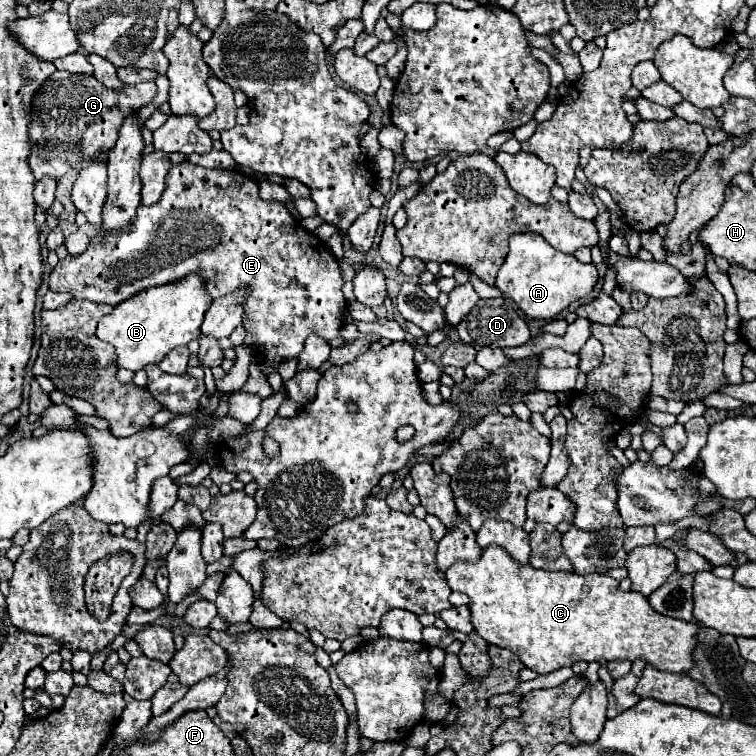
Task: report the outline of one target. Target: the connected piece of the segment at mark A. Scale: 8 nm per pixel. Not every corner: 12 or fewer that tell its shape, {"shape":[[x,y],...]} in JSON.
{"shape":[[530,232],[496,276],[526,316],[554,318],[596,282],[594,264]]}

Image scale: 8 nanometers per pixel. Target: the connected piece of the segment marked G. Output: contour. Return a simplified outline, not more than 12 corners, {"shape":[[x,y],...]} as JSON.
{"shape":[[56,70],[32,98],[28,166],[60,180],[114,148],[154,82]]}

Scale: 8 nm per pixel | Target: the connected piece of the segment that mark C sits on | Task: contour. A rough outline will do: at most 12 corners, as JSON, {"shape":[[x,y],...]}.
{"shape":[[446,572],[474,630],[538,674],[578,660],[694,668],[696,622],[604,574]]}

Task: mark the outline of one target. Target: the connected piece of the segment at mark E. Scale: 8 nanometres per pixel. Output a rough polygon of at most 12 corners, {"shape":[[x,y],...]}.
{"shape":[[172,164],[158,204],[48,276],[120,304],[198,274],[246,292],[268,376],[348,302],[328,246],[240,170]]}

